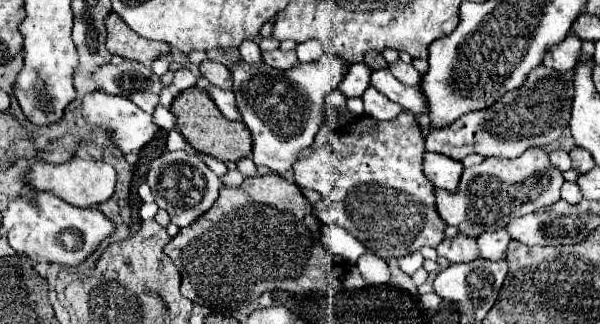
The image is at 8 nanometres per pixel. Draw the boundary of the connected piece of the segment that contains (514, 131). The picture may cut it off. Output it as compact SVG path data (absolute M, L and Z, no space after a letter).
M545 65L535 67L519 89L507 91L499 101L495 101L495 105L481 111L471 111L459 117L459 121L453 125L429 129L425 149L461 161L471 153L513 159L529 147L547 147L549 143L557 141L569 125L571 101L575 93L573 73L573 69L555 71Z

